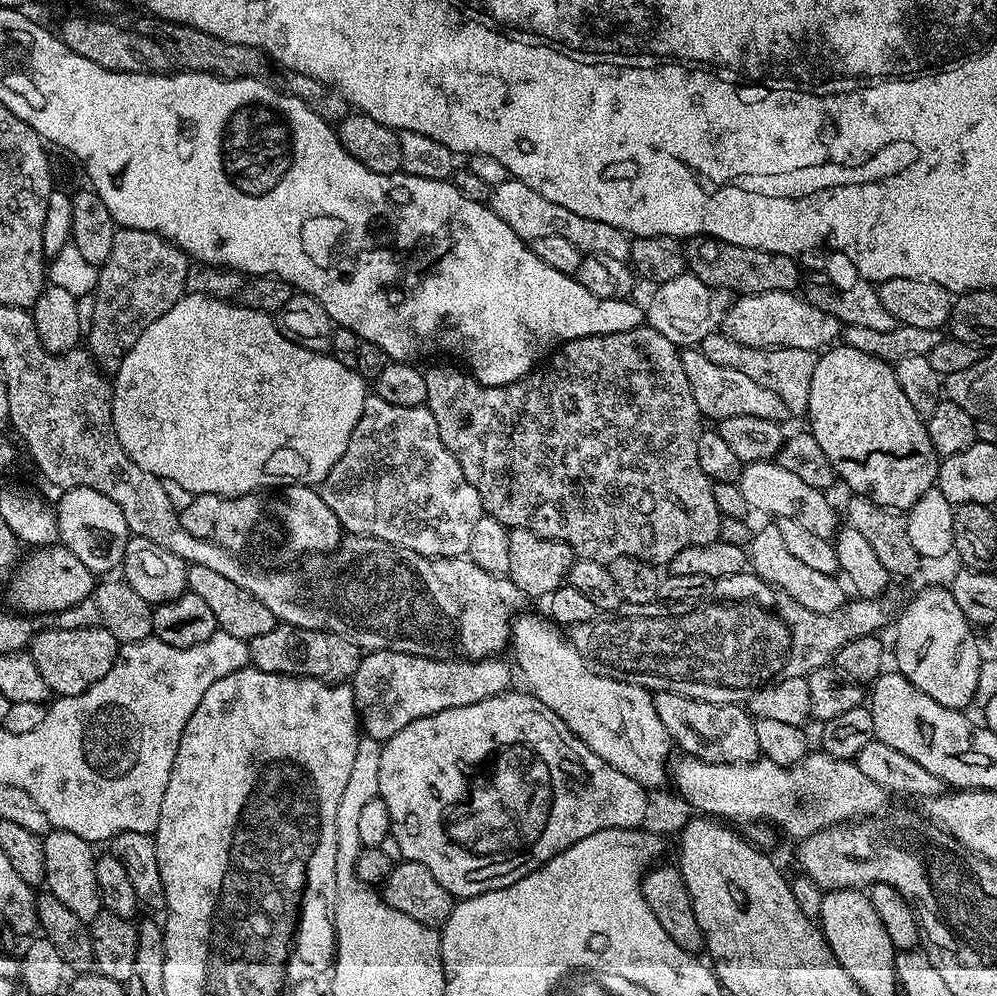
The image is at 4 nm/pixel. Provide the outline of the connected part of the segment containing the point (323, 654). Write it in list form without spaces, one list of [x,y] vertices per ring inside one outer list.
[[[277,623],[270,634],[258,634],[248,641],[248,658],[251,667],[266,674],[305,676],[324,684],[342,684],[351,681],[362,659],[362,649],[345,636],[322,630],[306,630],[298,626]]]

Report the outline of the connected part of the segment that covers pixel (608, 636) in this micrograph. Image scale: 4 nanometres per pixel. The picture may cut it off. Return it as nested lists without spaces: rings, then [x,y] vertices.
[[[745,570],[733,576],[727,576],[715,581],[712,585],[711,593],[705,596],[703,600],[676,602],[671,606],[664,602],[624,604],[611,614],[604,614],[599,618],[593,618],[581,624],[573,624],[570,628],[570,632],[572,632],[570,633],[570,639],[572,645],[578,650],[578,654],[583,658],[584,663],[588,667],[593,668],[595,672],[600,673],[601,676],[609,676],[615,680],[637,684],[651,690],[653,693],[673,692],[674,694],[682,694],[695,700],[701,700],[702,702],[740,704],[747,701],[748,697],[753,696],[759,688],[765,688],[767,684],[775,684],[776,681],[785,680],[791,676],[807,677],[809,672],[829,667],[836,659],[836,651],[846,642],[850,642],[854,638],[862,638],[863,636],[875,636],[881,631],[879,628],[884,628],[887,624],[889,627],[897,615],[898,604],[888,599],[877,598],[866,600],[863,598],[852,598],[845,602],[838,612],[815,612],[814,610],[806,610],[806,606],[802,606],[802,602],[794,602],[794,598],[790,598],[790,594],[786,594],[781,588],[773,588],[771,584],[767,584],[765,580],[758,578],[750,570]]]

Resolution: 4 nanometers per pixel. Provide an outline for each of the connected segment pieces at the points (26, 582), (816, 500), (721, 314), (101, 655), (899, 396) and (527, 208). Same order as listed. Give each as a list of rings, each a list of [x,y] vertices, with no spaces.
[[[49,546],[47,548],[31,549],[28,557],[25,555],[19,561],[16,573],[12,576],[12,581],[8,584],[8,604],[9,609],[20,614],[43,614],[45,612],[61,612],[86,598],[93,592],[98,583],[97,577],[88,569],[79,558],[74,558],[70,550],[63,546]]]
[[[763,460],[757,464],[743,465],[739,478],[739,486],[746,497],[749,509],[760,512],[772,512],[773,517],[785,516],[800,520],[806,530],[818,534],[818,538],[832,540],[838,531],[836,524],[836,512],[832,504],[827,500],[825,493],[814,486],[806,486],[798,474],[790,474],[779,462]]]
[[[691,274],[670,278],[670,282],[655,285],[654,291],[656,293],[646,303],[647,327],[658,330],[662,338],[681,349],[698,346],[706,334],[717,331],[723,325],[734,299],[733,293],[724,288],[706,286],[706,282]]]
[[[46,628],[43,632],[37,632],[32,638],[30,655],[32,661],[38,666],[38,674],[46,678],[46,686],[49,693],[61,696],[77,696],[82,694],[98,678],[102,678],[114,666],[116,661],[116,649],[118,647],[117,633],[108,632],[105,628]]]
[[[847,346],[829,347],[827,350],[819,353],[816,365],[814,366],[814,379],[810,382],[810,402],[806,419],[808,419],[807,427],[810,429],[812,437],[818,442],[818,446],[822,446],[826,458],[830,458],[830,462],[834,466],[837,477],[849,489],[849,493],[857,496],[867,496],[868,499],[878,502],[887,508],[895,508],[897,510],[907,510],[914,506],[914,502],[918,502],[918,498],[922,498],[922,494],[926,494],[935,485],[936,475],[940,472],[941,457],[936,455],[934,446],[930,442],[930,434],[925,417],[918,414],[918,410],[914,410],[914,406],[910,406],[910,402],[906,398],[906,394],[902,394],[902,386],[898,386],[898,378],[896,377],[896,369],[889,361],[879,360],[870,354],[862,354],[862,350],[854,350]]]
[[[510,178],[499,184],[497,188],[492,189],[490,206],[494,210],[494,214],[498,214],[502,218],[502,222],[506,222],[506,226],[510,226],[510,230],[514,230],[514,234],[518,234],[525,242],[547,237],[567,238],[569,242],[574,242],[574,246],[582,254],[595,254],[618,258],[623,261],[628,260],[630,254],[628,233],[618,230],[614,226],[606,226],[606,222],[594,222],[594,218],[574,214],[574,210],[566,210],[566,206],[558,206],[558,202],[550,202],[550,198],[542,198],[542,194],[538,194],[538,190],[530,190],[530,186],[526,186],[526,182],[518,182]]]

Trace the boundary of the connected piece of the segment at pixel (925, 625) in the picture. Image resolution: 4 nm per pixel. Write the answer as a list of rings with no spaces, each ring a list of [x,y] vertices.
[[[924,588],[908,605],[899,609],[894,620],[896,628],[895,671],[900,672],[910,683],[918,686],[921,697],[933,700],[944,708],[964,708],[972,700],[980,684],[980,648],[976,645],[973,625],[962,614],[954,594],[947,588]]]

